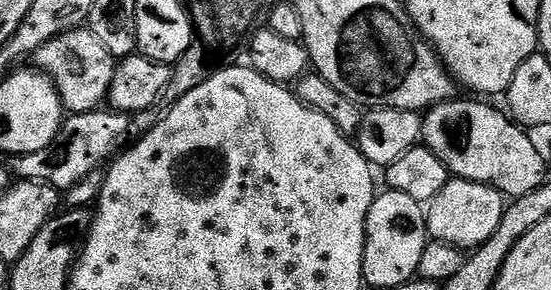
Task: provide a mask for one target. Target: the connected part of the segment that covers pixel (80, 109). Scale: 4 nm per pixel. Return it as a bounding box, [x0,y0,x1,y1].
[31,27,117,115]

